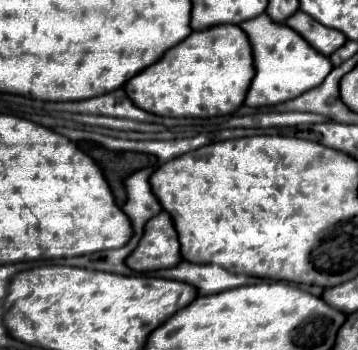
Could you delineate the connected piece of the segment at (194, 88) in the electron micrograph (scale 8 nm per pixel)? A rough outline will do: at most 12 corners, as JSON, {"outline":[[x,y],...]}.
{"outline":[[222,24],[188,34],[128,80],[146,112],[238,110],[254,64]]}

